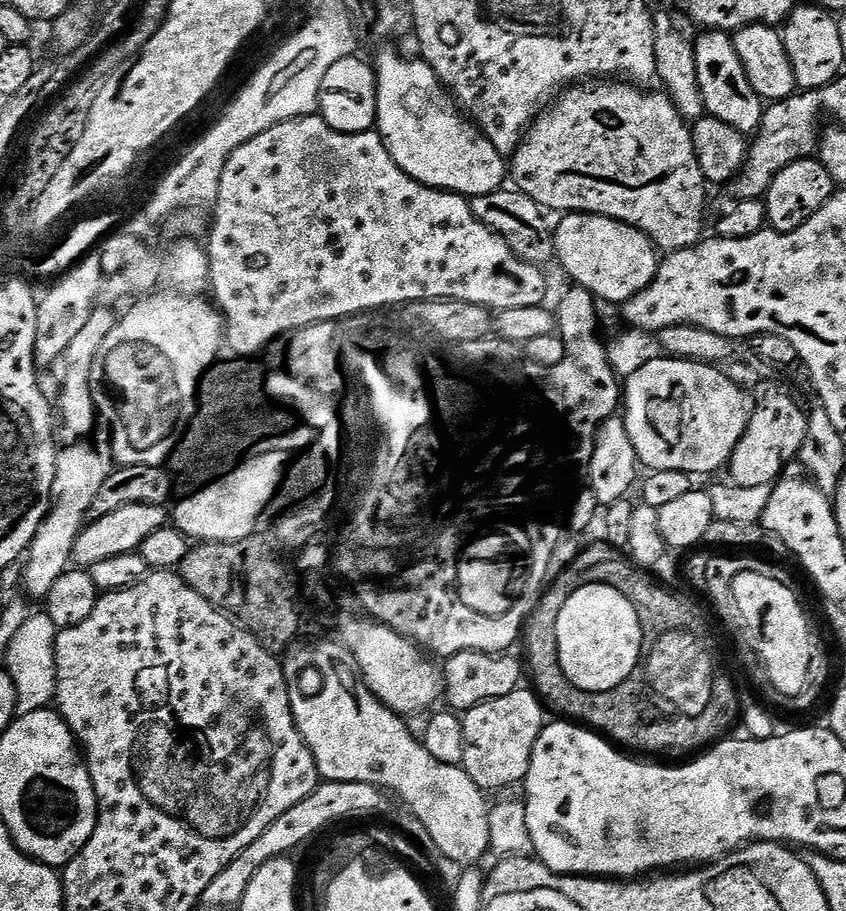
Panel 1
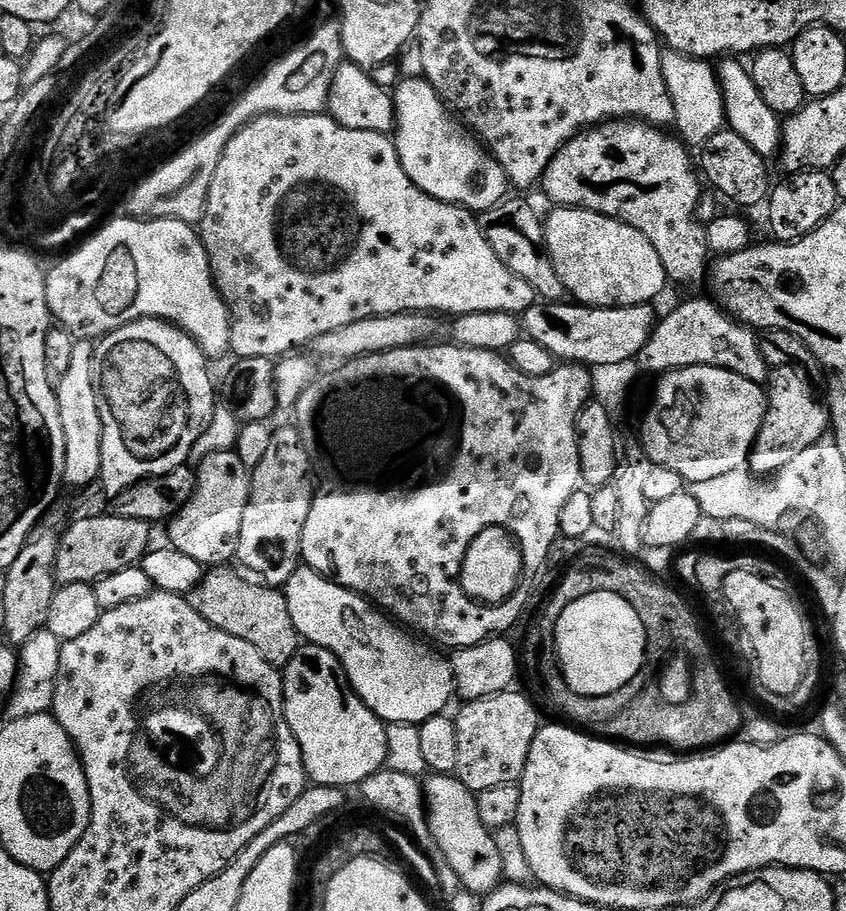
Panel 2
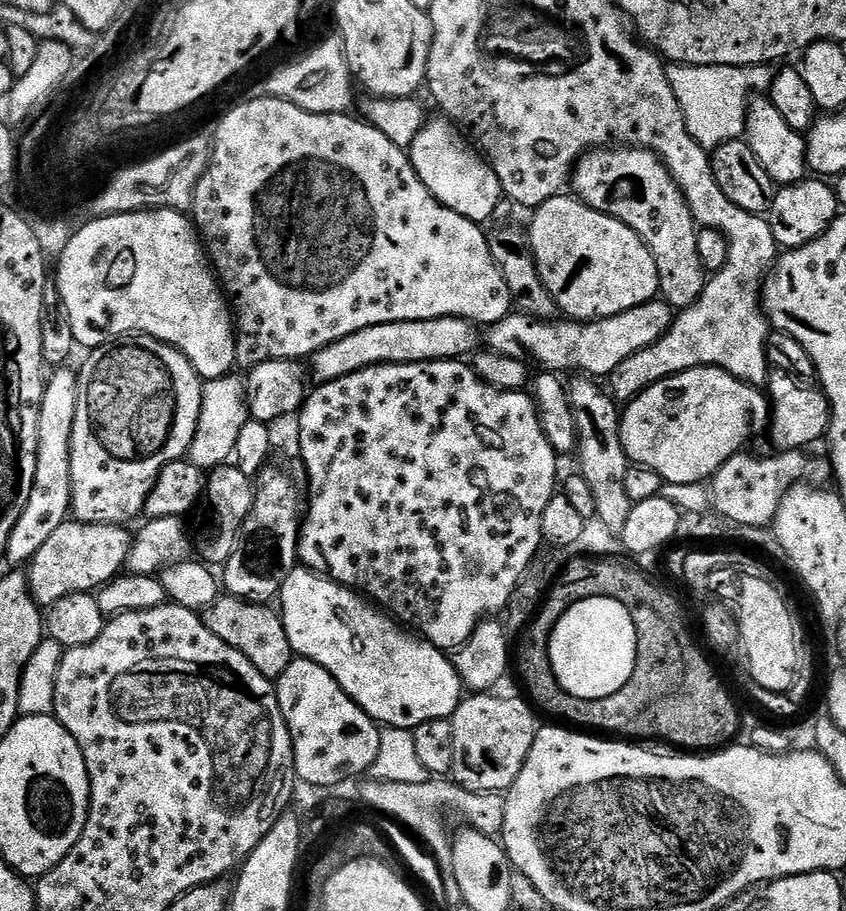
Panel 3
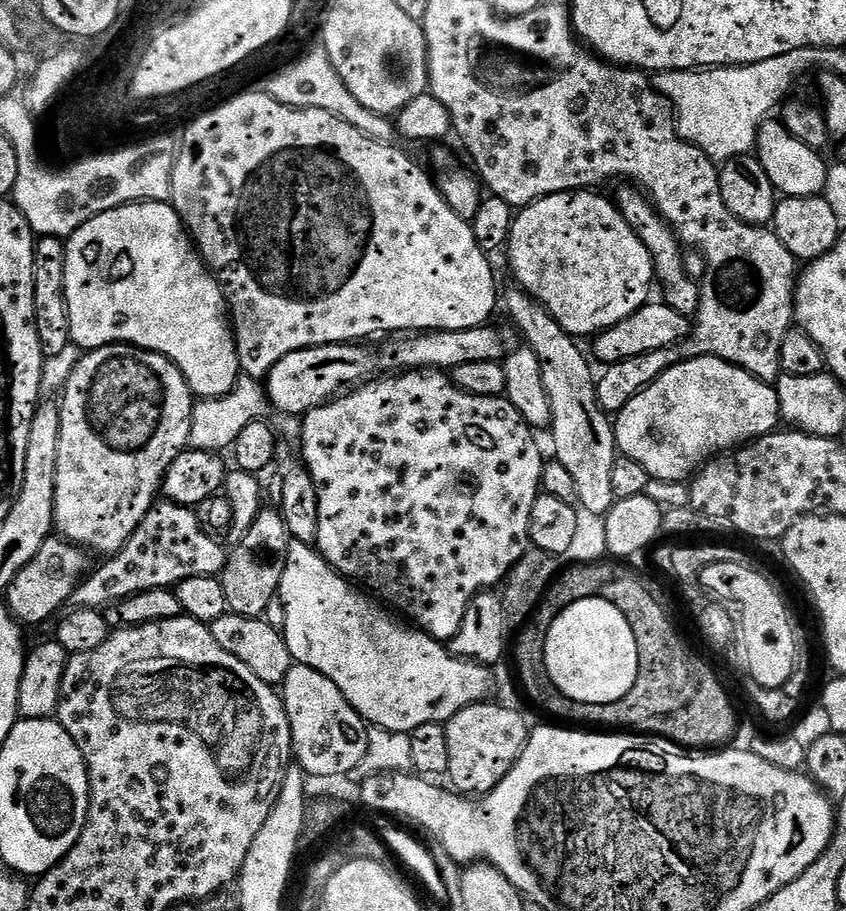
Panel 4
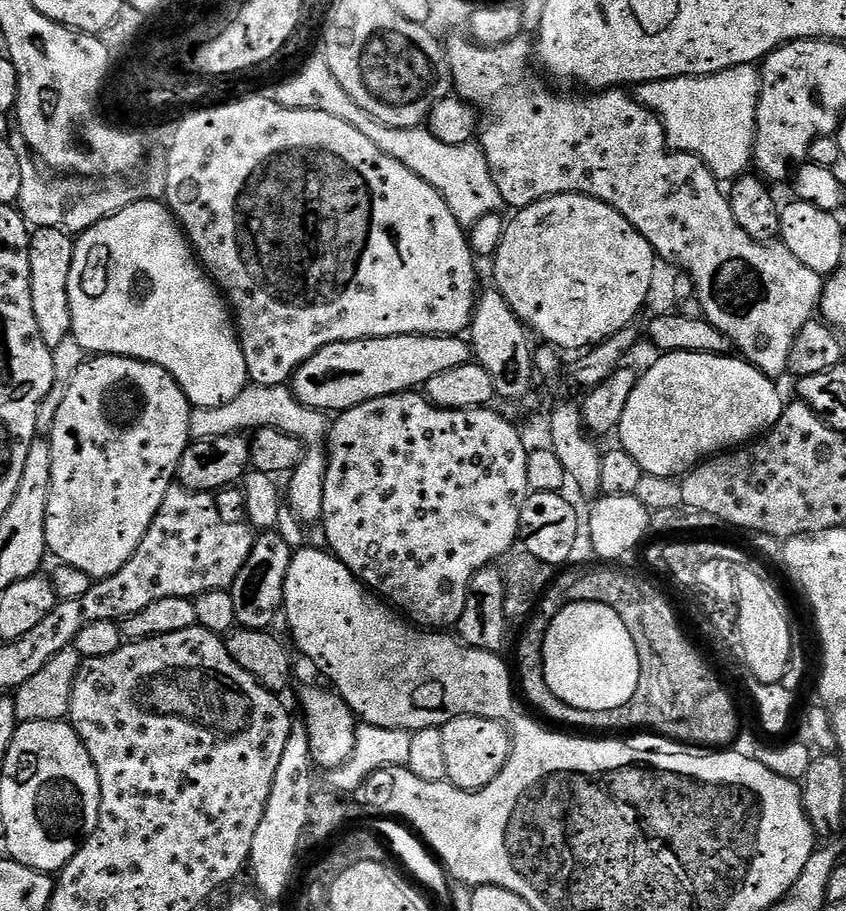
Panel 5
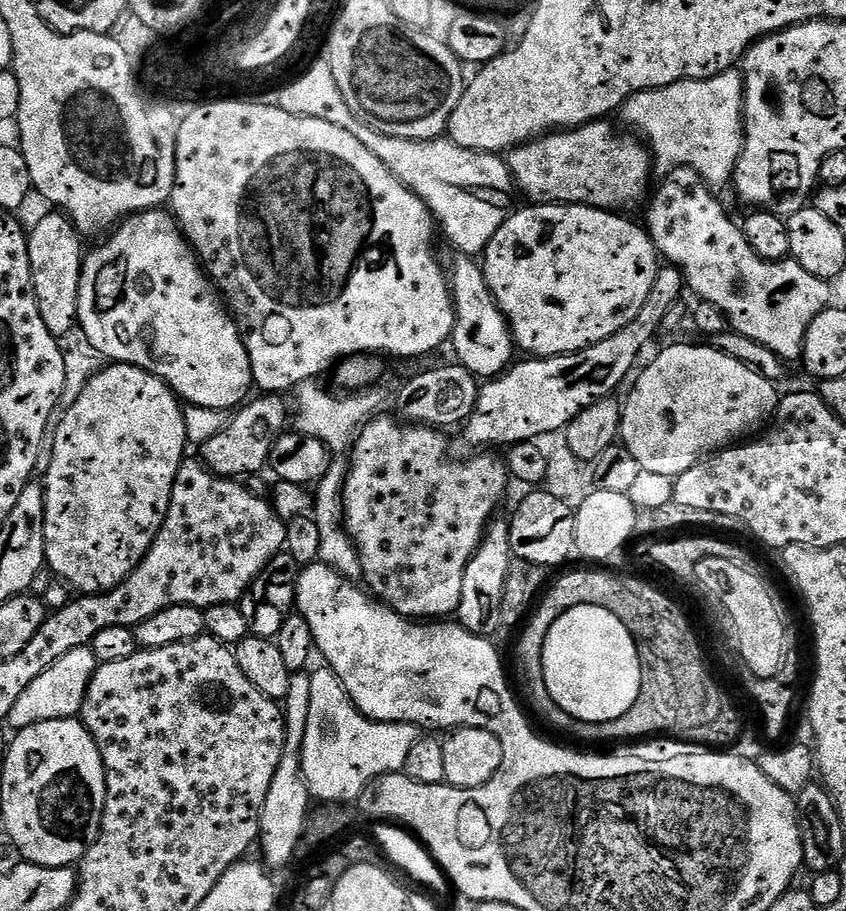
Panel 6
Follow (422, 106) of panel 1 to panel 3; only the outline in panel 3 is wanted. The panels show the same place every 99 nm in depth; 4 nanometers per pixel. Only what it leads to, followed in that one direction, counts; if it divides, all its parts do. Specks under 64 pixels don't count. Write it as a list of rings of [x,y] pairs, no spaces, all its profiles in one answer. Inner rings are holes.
[[[429,119],[425,123],[424,129],[414,138],[410,149],[410,159],[414,170],[418,174],[418,178],[422,178],[426,190],[430,190],[430,194],[434,194],[434,198],[438,198],[438,202],[442,202],[442,206],[462,214],[462,218],[466,218],[470,222],[481,226],[487,225],[487,220],[500,208],[500,200],[502,201],[504,196],[502,186],[487,160],[472,147],[464,133],[451,120],[439,119]]]

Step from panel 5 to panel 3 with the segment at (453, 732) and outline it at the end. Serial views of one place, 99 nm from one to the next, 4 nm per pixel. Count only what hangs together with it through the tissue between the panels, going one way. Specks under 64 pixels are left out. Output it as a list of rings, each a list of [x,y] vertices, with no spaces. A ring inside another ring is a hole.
[[[469,695],[461,699],[456,713],[450,717],[454,730],[454,766],[450,776],[471,792],[507,793],[536,741],[538,723],[533,705],[524,698],[507,700],[496,695]]]

